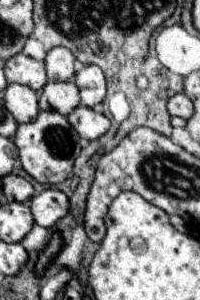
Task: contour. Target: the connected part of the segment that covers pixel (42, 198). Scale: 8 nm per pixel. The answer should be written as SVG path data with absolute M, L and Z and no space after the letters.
M46 189L30 199L30 209L36 225L54 227L68 213L68 197L58 189Z

